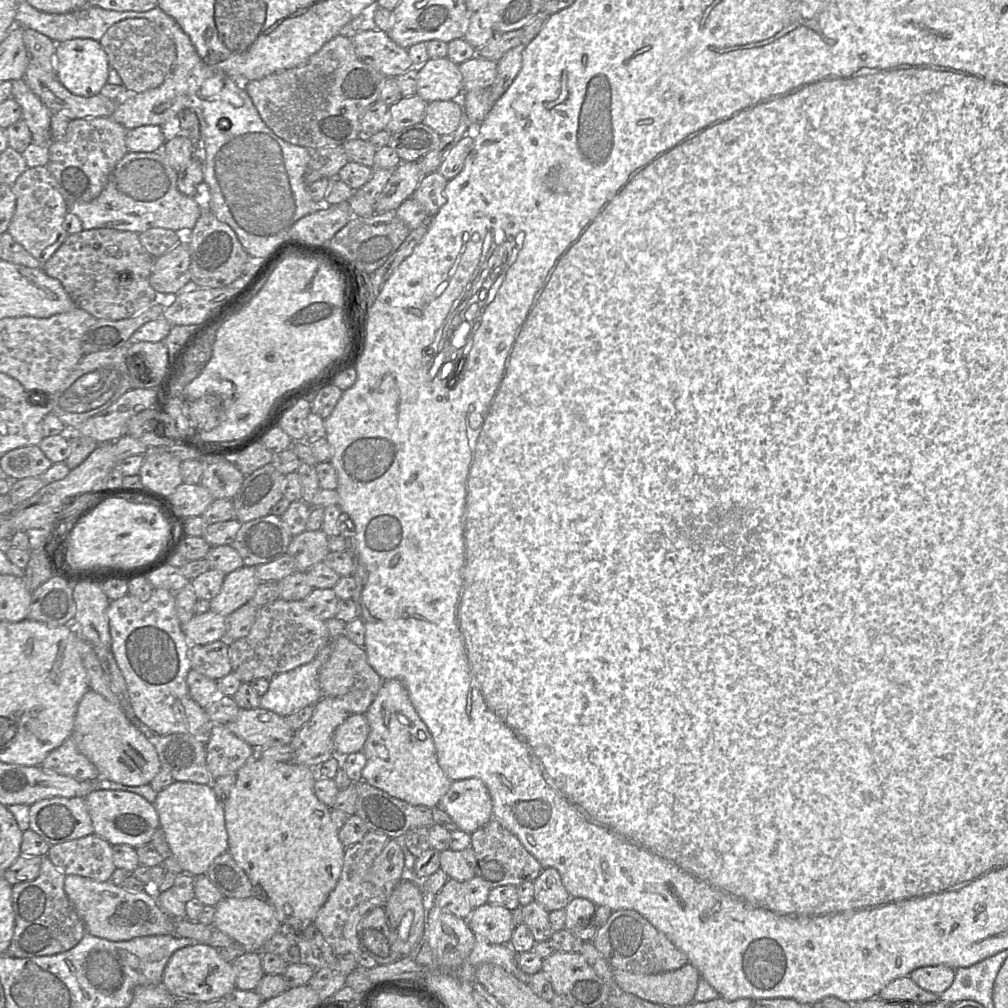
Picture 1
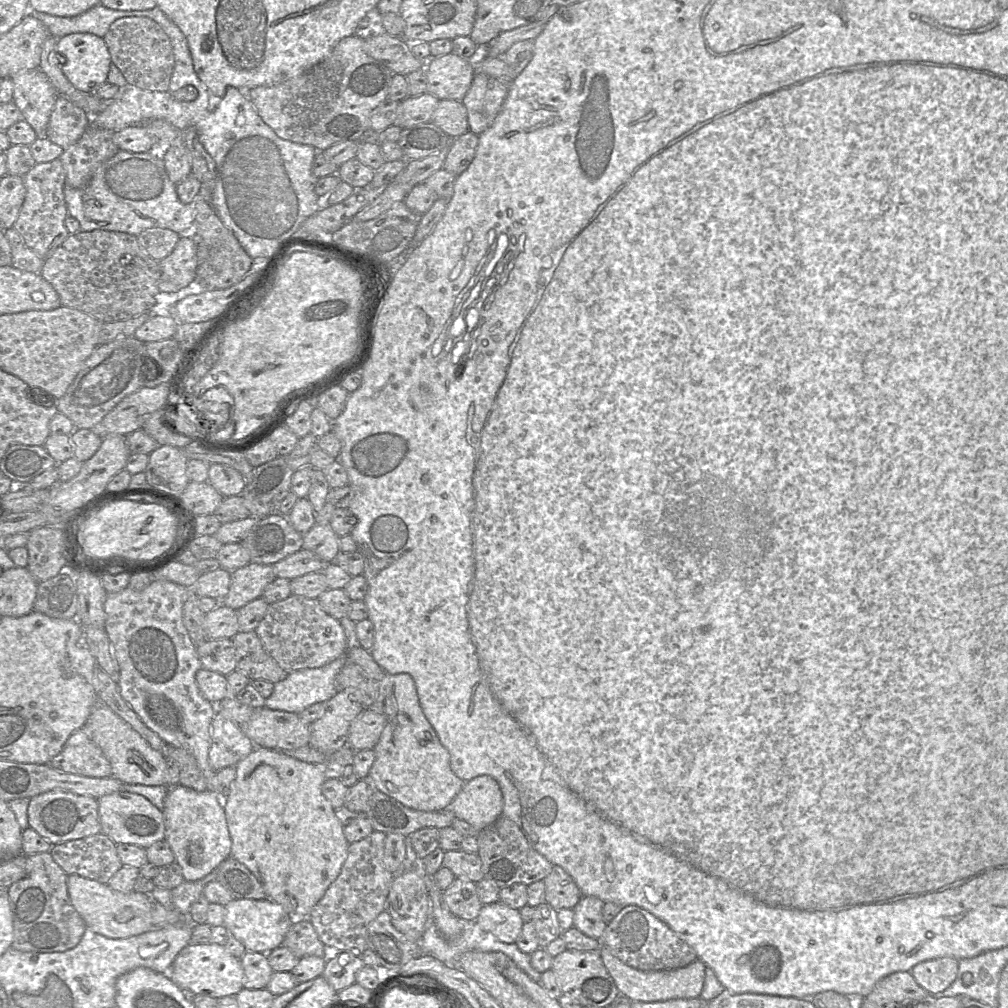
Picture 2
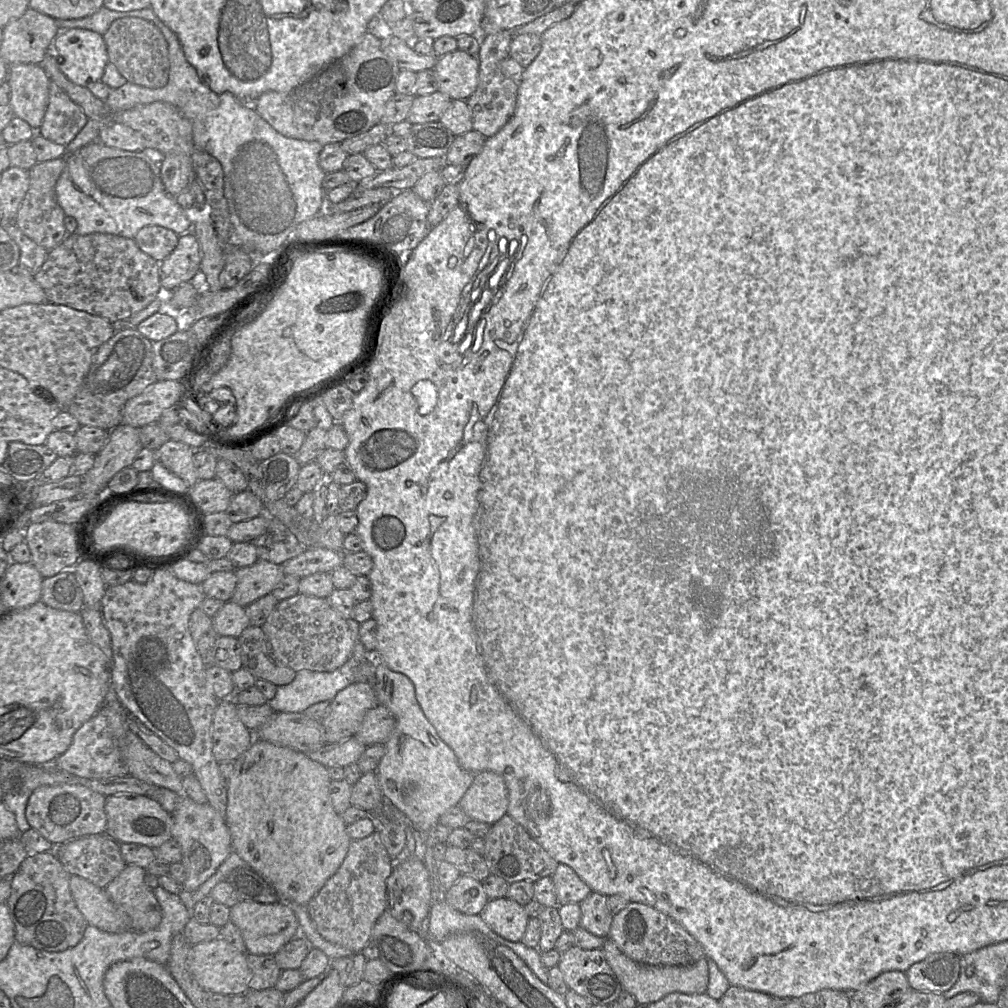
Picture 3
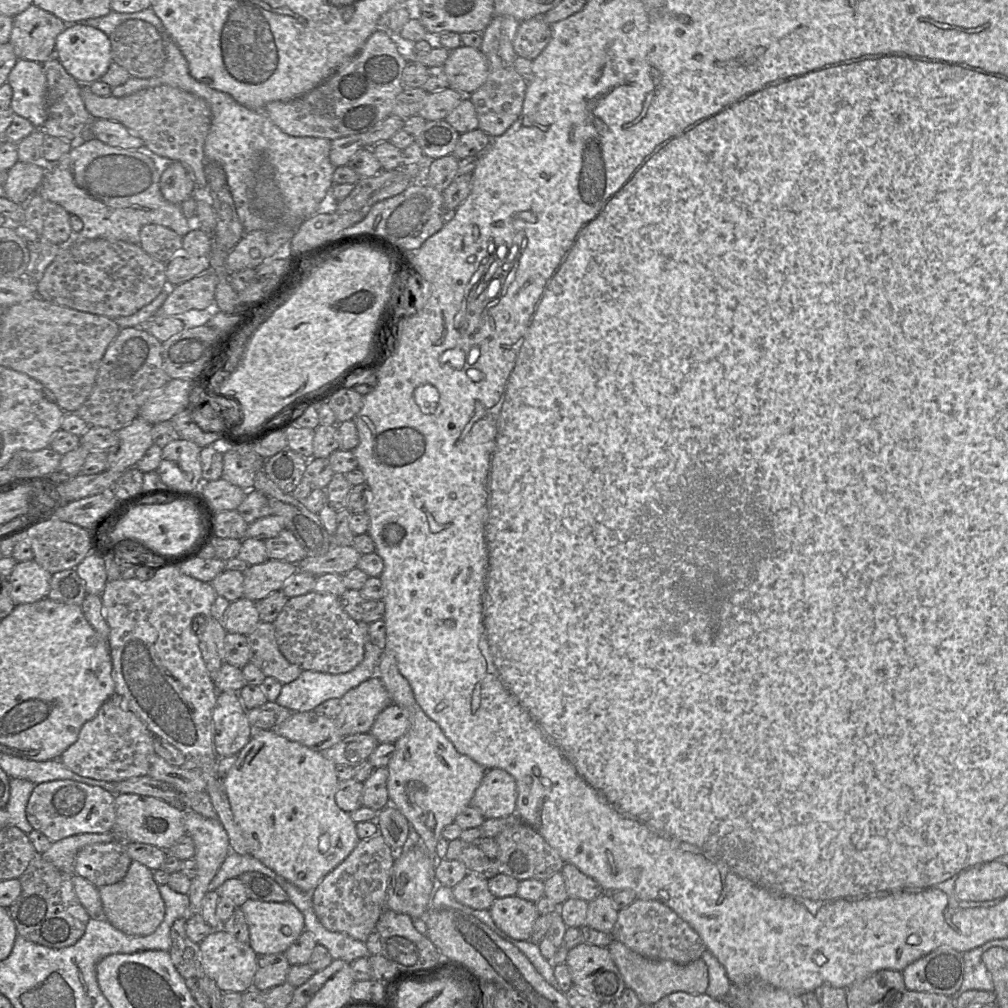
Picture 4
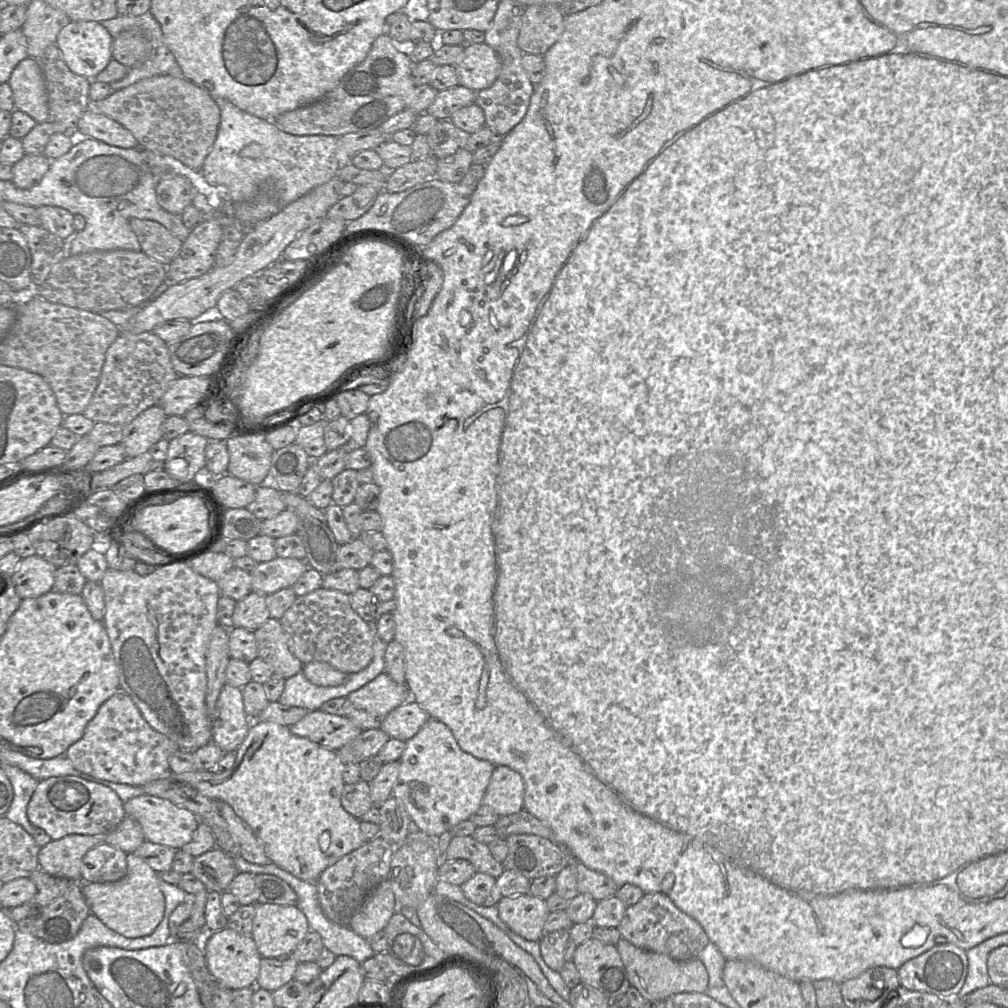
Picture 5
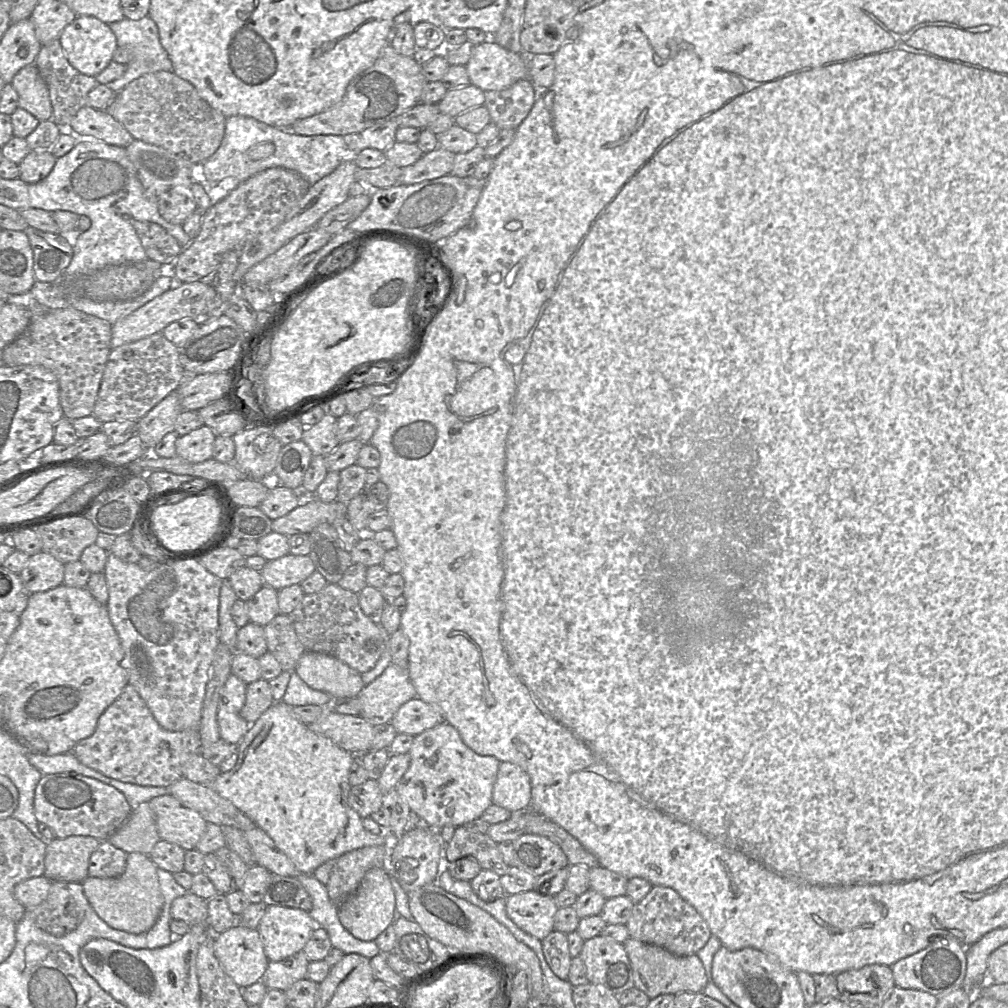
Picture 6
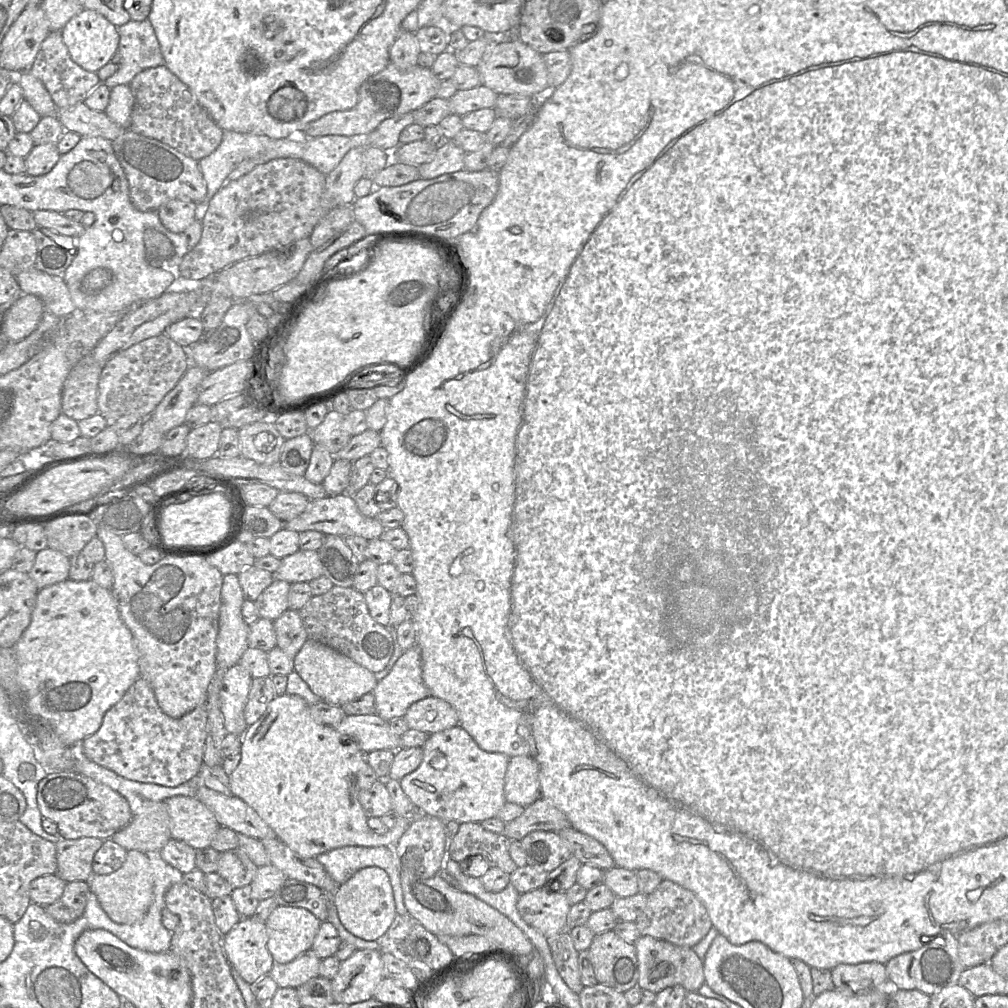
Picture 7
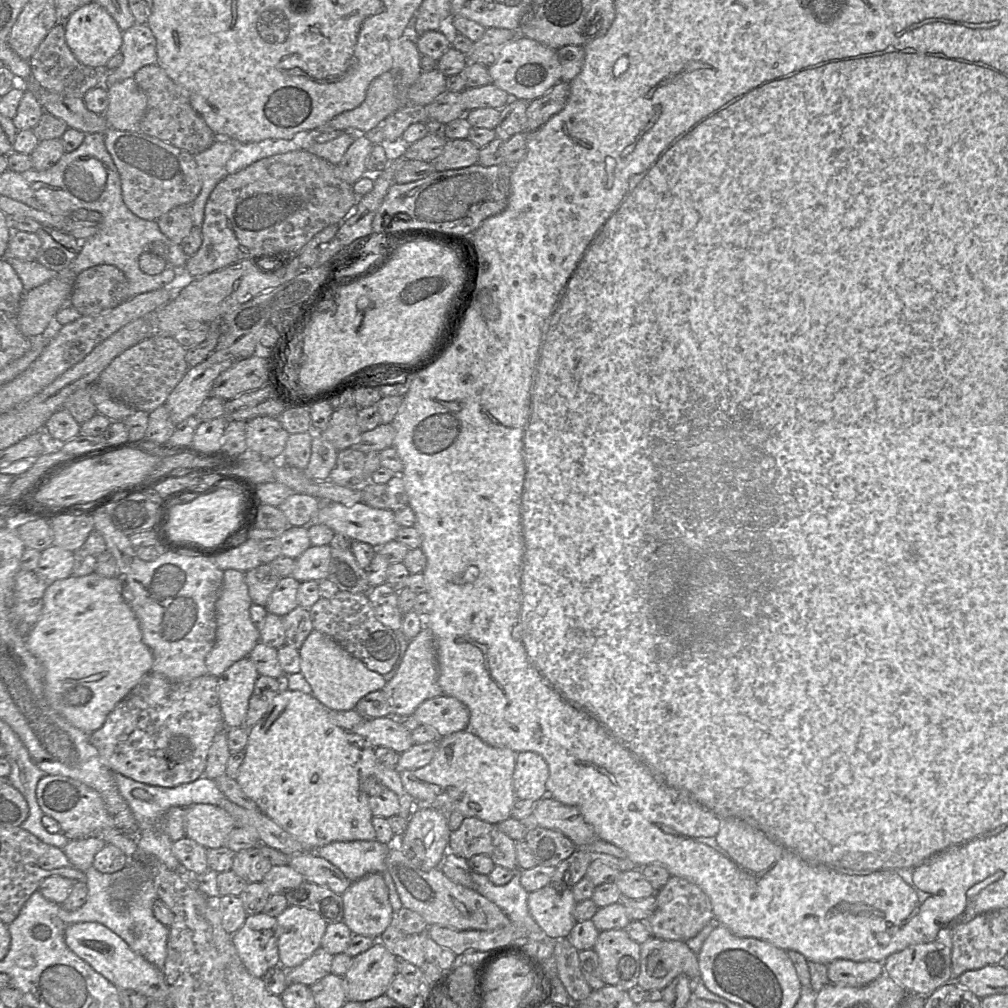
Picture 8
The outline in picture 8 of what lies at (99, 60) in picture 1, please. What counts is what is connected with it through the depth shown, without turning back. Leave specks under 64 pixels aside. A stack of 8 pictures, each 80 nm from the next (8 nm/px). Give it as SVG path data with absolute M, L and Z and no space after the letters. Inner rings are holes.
M92 1L77 10L64 22L66 42L74 56L84 65L104 69L123 43L123 31L101 5Z

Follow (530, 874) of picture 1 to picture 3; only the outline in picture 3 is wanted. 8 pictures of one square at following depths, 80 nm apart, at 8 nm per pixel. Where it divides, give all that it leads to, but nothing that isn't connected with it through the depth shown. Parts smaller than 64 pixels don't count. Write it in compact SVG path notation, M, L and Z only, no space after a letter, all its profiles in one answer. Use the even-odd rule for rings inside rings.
M505 814L491 825L485 839L483 857L490 874L498 876L508 884L519 881L536 882L551 877L559 863L511 816Z

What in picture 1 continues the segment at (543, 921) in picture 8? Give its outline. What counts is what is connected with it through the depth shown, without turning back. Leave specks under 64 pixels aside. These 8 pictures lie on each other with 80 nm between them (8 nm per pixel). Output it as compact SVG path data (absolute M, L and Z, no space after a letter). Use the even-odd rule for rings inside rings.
M488 903L474 908L465 920L475 935L482 936L491 944L509 943L515 928L510 910Z

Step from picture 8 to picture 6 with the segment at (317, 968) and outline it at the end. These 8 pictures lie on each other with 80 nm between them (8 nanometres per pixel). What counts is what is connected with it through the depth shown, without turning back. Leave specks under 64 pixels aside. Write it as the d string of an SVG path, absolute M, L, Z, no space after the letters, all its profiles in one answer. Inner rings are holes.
M302 951L281 961L269 961L261 981L268 989L276 989L284 992L295 982L306 978L309 963L310 961Z

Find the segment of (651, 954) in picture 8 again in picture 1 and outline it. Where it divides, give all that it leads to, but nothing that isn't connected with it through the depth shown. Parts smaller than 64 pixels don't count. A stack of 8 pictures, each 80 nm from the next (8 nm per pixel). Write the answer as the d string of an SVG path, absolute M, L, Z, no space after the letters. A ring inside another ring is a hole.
M690 963L657 974L635 974L613 969L615 983L626 993L666 1006L684 1006L693 1002L700 979Z

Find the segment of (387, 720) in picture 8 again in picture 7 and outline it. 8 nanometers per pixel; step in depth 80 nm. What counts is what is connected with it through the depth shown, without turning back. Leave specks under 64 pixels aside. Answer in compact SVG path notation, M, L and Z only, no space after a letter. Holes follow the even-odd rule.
M377 714L346 715L334 728L340 735L353 737L365 754L378 749L396 751L400 748L401 736L396 735L389 722Z

